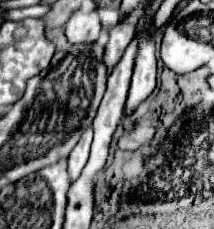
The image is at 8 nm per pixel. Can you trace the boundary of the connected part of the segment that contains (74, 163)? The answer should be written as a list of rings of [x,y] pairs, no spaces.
[[[87,129],[83,135],[81,135],[81,141],[77,143],[77,147],[71,151],[69,155],[69,161],[67,161],[67,171],[69,171],[69,177],[71,181],[79,179],[85,163],[87,163],[87,157],[89,157],[89,145],[91,145],[91,139],[93,139],[93,131]]]

